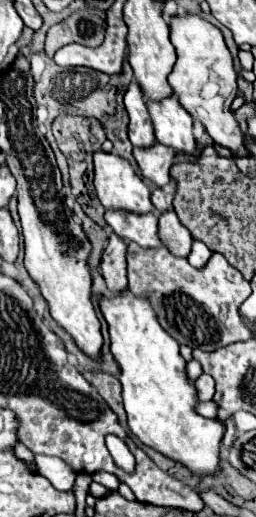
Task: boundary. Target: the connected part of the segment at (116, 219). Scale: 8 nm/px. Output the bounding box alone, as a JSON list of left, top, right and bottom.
[104,211,162,247]

